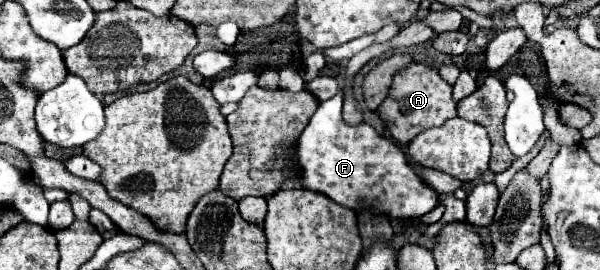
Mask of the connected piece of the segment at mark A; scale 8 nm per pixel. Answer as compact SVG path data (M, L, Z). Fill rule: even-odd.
M412 62L402 68L398 76L394 76L394 84L390 86L386 100L380 104L378 114L398 144L410 144L410 140L414 140L420 132L434 126L442 126L446 120L456 116L452 86L440 78L436 68L424 62Z

